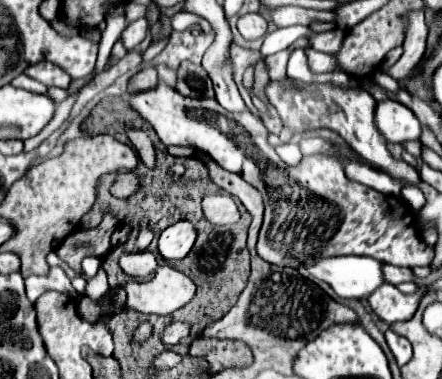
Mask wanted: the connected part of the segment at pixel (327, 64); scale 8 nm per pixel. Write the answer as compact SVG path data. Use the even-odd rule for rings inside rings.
M306 47L304 53L306 53L306 57L308 57L308 65L310 65L310 69L312 69L314 73L340 71L340 65L338 65L338 61L334 61L332 55L328 55L328 53L320 53L320 51L312 49L312 47Z

